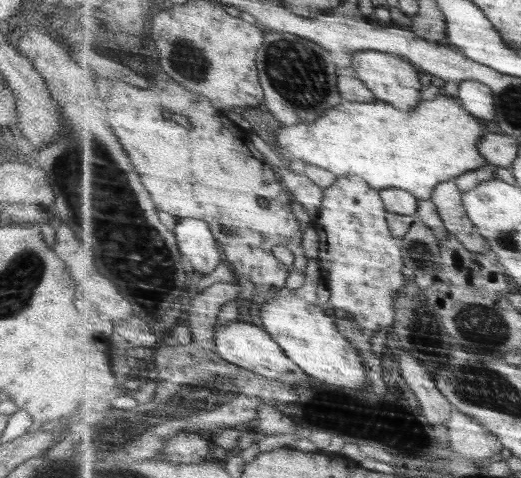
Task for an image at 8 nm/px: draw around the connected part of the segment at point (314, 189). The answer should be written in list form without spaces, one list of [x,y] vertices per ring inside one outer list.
[[[277,165],[281,181],[293,194],[295,200],[306,207],[312,220],[318,219],[323,211],[325,189],[306,174],[298,173],[288,166]]]

